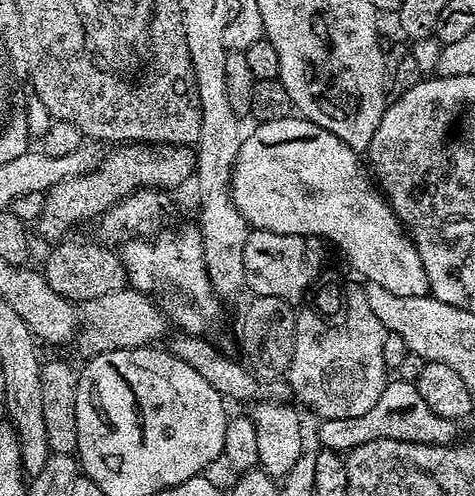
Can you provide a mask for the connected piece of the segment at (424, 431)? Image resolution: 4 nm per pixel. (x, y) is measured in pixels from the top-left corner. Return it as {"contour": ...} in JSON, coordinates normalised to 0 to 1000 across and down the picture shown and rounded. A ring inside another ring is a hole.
{"contour":[[[823,762],[813,782],[800,792],[792,817],[775,825],[758,841],[716,841],[714,845],[680,845],[669,869],[669,885],[688,909],[726,913],[749,897],[766,897],[766,889],[794,885],[840,885],[869,893],[939,893],[954,887],[966,855],[943,841],[924,841],[909,833],[901,817],[893,817],[893,800],[884,800],[878,770],[861,764]]]}

